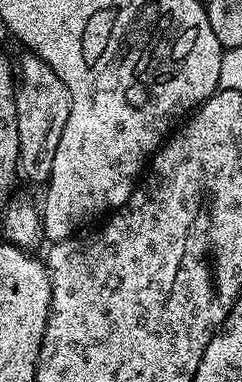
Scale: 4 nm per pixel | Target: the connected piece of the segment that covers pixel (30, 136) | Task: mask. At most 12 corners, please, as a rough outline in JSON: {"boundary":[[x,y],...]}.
{"boundary":[[42,58],[18,60],[19,171],[46,182],[70,90]]}

